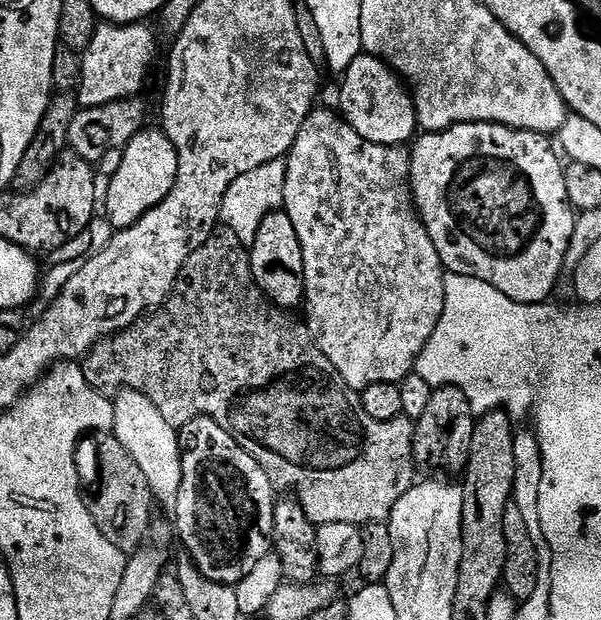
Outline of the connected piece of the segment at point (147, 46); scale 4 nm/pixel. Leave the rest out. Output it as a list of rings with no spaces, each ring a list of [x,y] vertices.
[[[100,24],[93,43],[82,53],[83,78],[79,81],[77,101],[82,108],[97,109],[118,101],[130,101],[140,96],[143,84],[155,65],[155,52],[159,45],[150,24],[134,25]]]

